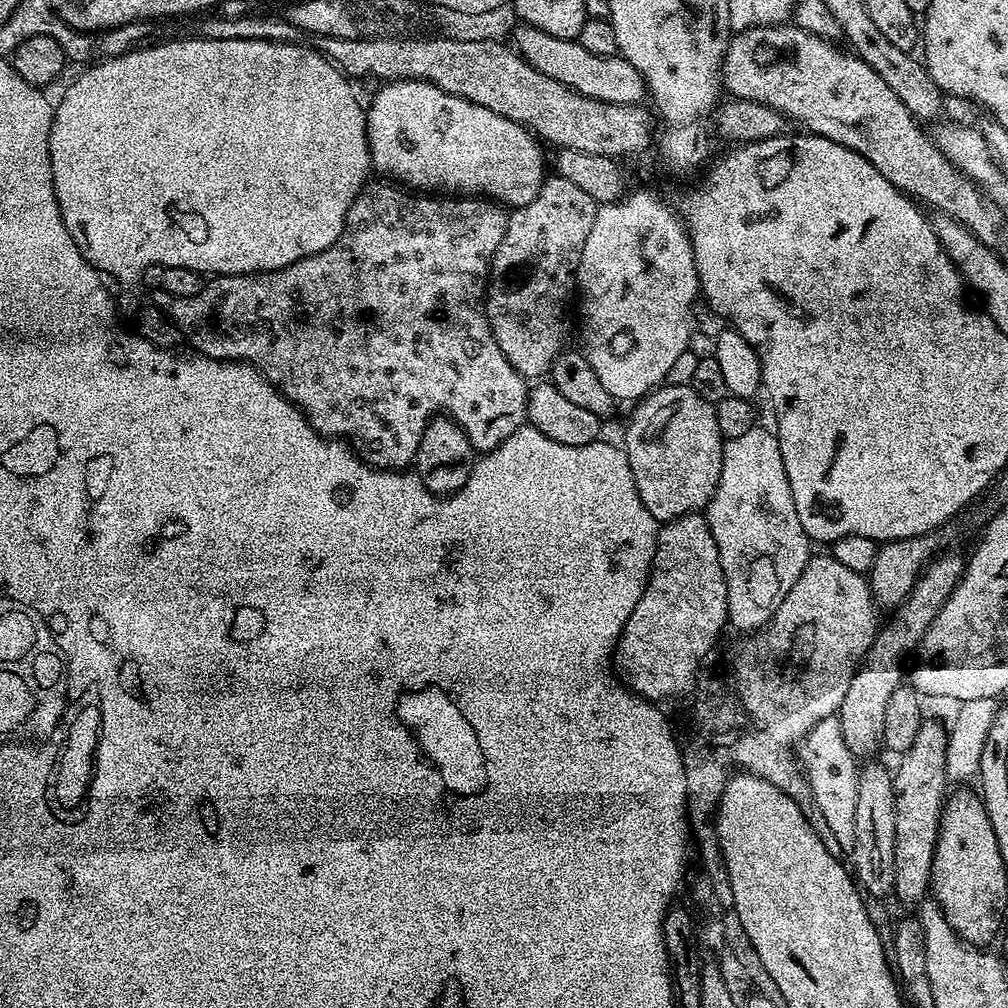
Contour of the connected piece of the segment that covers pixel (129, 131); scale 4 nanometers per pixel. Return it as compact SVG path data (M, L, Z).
M234 38L233 40L195 39L172 40L169 44L156 44L153 48L141 46L135 52L127 52L118 58L93 63L81 71L84 73L65 90L60 104L58 100L55 105L48 141L50 142L50 166L52 167L54 194L58 198L62 222L66 222L66 230L70 230L70 238L74 238L74 242L80 253L86 258L86 262L93 264L97 272L105 274L107 277L114 278L118 272L133 272L134 270L145 272L147 268L155 264L163 268L186 266L190 270L207 274L212 278L217 276L245 276L251 272L273 272L279 268L285 268L302 258L326 250L326 246L330 246L336 241L338 234L342 234L342 226L346 222L346 214L350 210L354 198L360 192L360 189L365 187L366 181L369 179L367 176L368 172L370 173L372 159L368 153L368 118L365 105L363 103L360 105L360 100L356 97L355 90L352 89L353 81L345 76L335 64L331 64L323 54L304 42L287 44L286 42L270 42L269 40L255 40L254 38Z

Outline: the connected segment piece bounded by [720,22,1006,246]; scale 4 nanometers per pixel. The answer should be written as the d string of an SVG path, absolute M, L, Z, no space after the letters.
M785 22L783 24L762 24L758 28L747 28L744 32L736 32L728 41L728 49L724 55L724 65L720 68L720 78L722 88L729 97L738 100L749 100L750 102L762 102L762 106L770 106L774 110L778 110L789 121L797 120L801 124L801 129L807 130L811 135L821 136L822 138L830 138L830 142L838 142L838 146L846 146L850 150L854 150L858 154L862 154L862 158L866 158L866 162L870 162L878 170L878 174L882 174L894 187L900 189L901 192L915 198L923 205L930 204L937 213L954 218L958 222L962 222L962 226L970 229L982 243L999 245L999 240L1004 236L1004 216L1005 209L1000 208L995 202L989 200L981 188L977 188L975 182L971 180L964 172L959 172L953 164L947 160L942 154L942 150L936 145L935 139L931 135L927 136L923 132L921 125L915 116L910 114L910 110L906 110L906 106L902 106L902 98L898 98L898 94L894 94L894 90L890 90L890 86L886 86L885 80L878 74L874 74L874 70L870 70L870 66L866 66L866 62L862 62L860 57L851 51L840 49L839 43L823 40L820 36L810 34L806 30L802 30L794 22Z

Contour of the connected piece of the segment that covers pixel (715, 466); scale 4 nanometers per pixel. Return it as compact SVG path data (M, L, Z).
M672 383L653 388L633 407L637 408L632 412L632 421L629 422L622 441L622 447L628 453L630 470L634 474L638 498L642 498L646 510L650 510L650 514L658 522L676 520L679 516L707 509L722 474L725 438L718 430L715 407L703 400L687 383Z

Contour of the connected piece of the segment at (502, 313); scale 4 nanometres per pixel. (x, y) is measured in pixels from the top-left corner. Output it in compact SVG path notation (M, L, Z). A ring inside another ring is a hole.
M552 174L534 202L515 209L508 217L508 229L492 259L483 306L500 349L526 378L547 377L552 363L569 347L572 316L568 311L574 308L578 262L597 207L586 190Z

